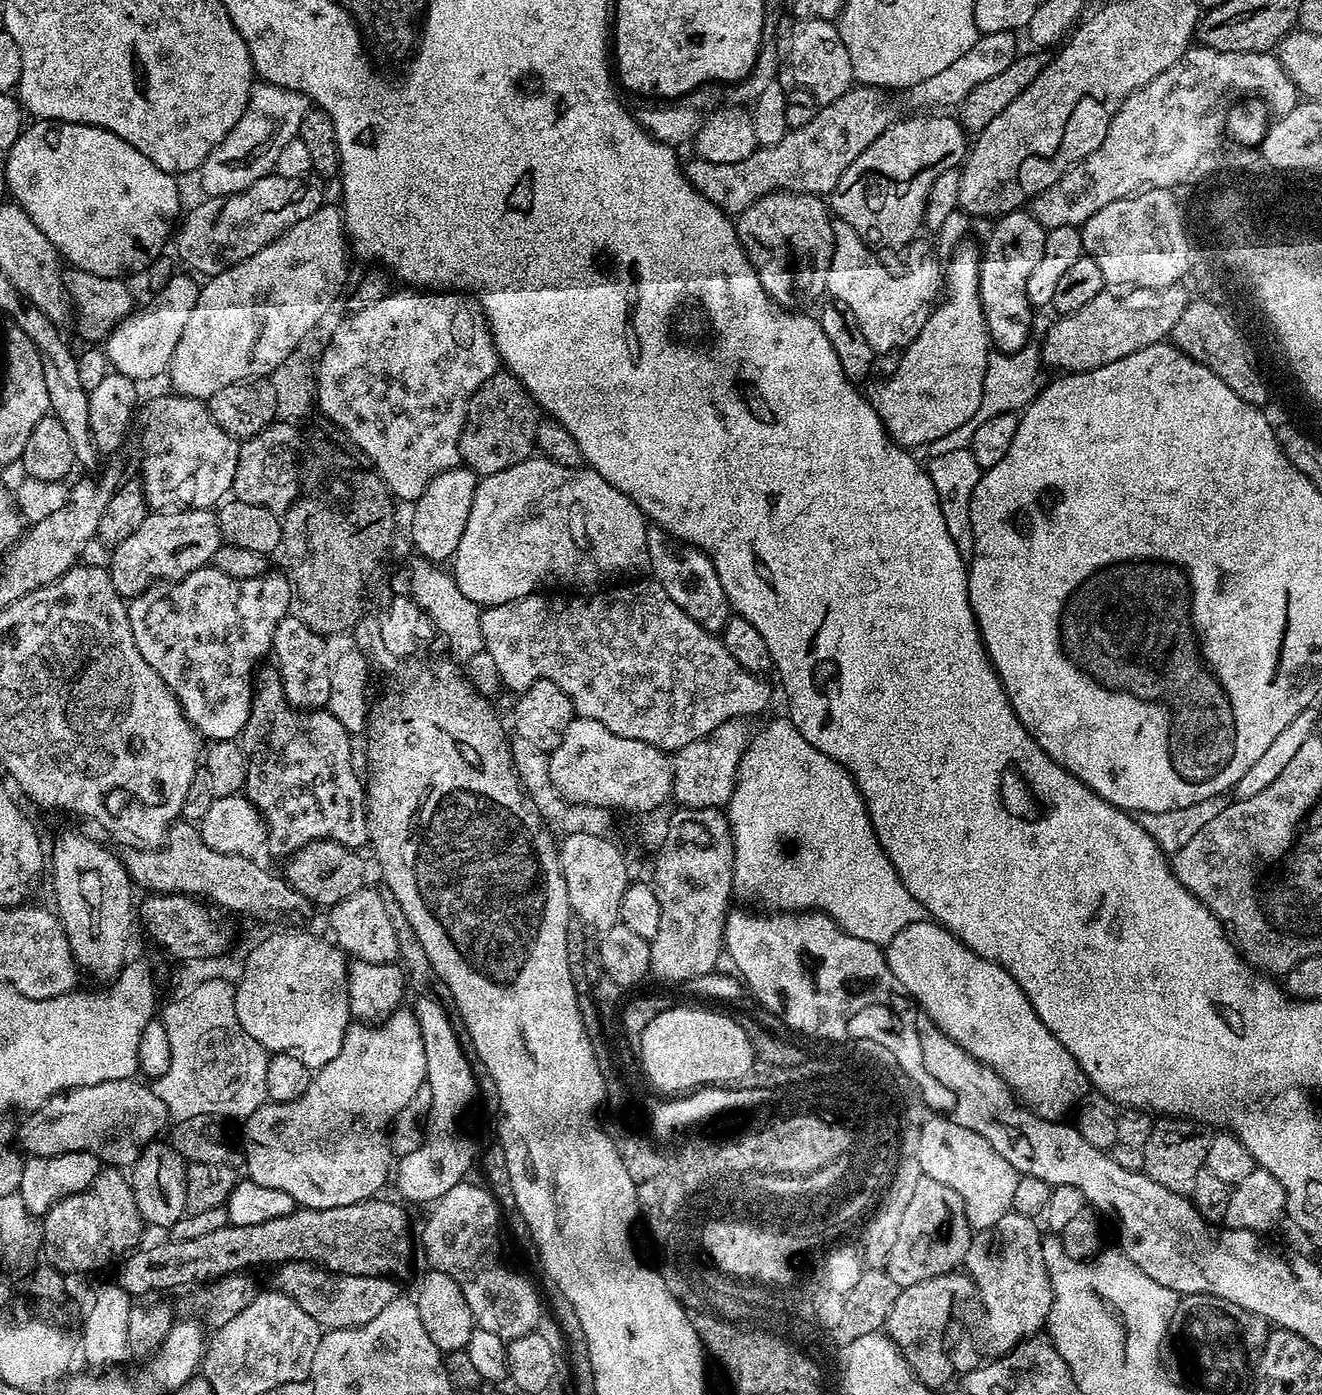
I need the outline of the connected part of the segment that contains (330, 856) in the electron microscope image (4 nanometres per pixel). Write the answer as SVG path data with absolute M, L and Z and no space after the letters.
M315 840L287 857L288 865L282 869L282 875L293 890L304 896L309 905L331 906L365 887L364 860L360 855L357 849L347 848L345 844L333 840Z

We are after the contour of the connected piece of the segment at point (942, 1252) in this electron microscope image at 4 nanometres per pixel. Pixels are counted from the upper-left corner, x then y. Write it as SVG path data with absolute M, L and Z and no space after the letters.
M921 1174L914 1194L911 1195L910 1202L903 1211L898 1227L897 1242L894 1243L888 1256L886 1270L890 1274L890 1278L894 1278L894 1282L899 1288L914 1286L914 1282L947 1277L947 1272L954 1271L956 1267L959 1269L963 1265L964 1259L968 1257L973 1235L974 1229L968 1225L962 1198L958 1198L958 1194L954 1194L954 1190L950 1190L950 1186L945 1186L942 1182L934 1182L934 1178Z

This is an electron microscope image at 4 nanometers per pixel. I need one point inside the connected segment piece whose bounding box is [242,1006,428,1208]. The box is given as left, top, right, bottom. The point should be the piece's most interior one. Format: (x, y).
(332, 1147)

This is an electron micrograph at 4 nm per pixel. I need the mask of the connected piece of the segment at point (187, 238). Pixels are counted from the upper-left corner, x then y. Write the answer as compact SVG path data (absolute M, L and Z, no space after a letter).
M273 174L262 176L249 188L243 188L232 196L201 199L201 204L190 209L188 217L186 212L179 221L174 236L175 255L180 260L184 259L193 268L193 273L201 272L204 278L222 274L228 268L258 254L258 250L277 240L283 232L288 232L295 224L310 218L310 214L324 207L326 197L319 183L323 184L311 175L286 178Z

